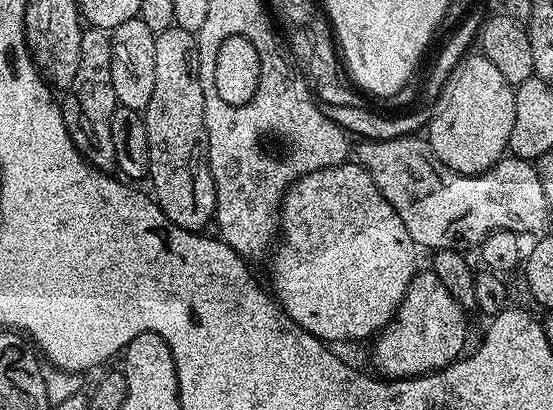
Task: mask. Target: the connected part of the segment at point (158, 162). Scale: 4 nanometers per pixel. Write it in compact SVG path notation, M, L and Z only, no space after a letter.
M176 25L156 32L155 90L144 109L147 145L149 146L148 182L153 182L152 194L163 213L175 225L188 231L200 232L210 226L217 210L217 194L209 168L209 142L203 113L203 89L197 76L199 49L196 34Z

